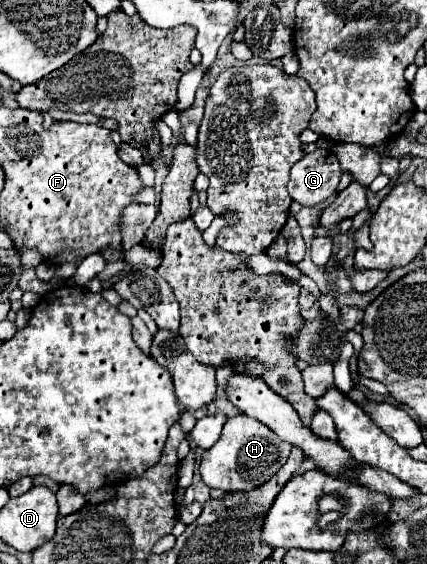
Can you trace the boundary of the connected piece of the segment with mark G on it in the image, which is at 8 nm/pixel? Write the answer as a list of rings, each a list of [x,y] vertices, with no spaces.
[[[315,150],[291,168],[289,194],[301,206],[317,206],[327,202],[341,180],[337,158],[331,150]]]

